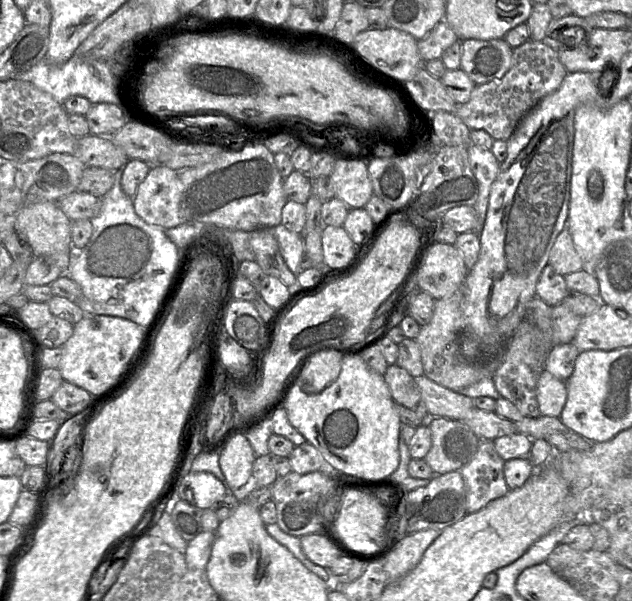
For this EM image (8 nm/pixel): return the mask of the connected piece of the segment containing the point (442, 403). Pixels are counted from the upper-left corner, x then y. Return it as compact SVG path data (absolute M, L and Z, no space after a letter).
M425 375L415 378L415 382L430 417L444 417L462 421L474 405L474 400L458 392L445 388Z

